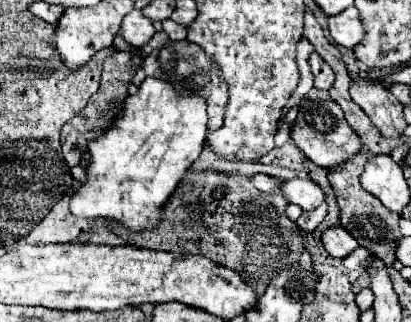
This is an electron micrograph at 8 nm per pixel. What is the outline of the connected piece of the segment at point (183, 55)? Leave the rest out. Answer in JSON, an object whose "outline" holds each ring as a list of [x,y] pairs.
{"outline":[[[168,41],[164,47],[154,49],[146,59],[144,65],[140,67],[140,71],[134,77],[134,85],[140,85],[146,77],[162,77],[164,81],[172,83],[178,91],[178,95],[202,95],[208,103],[208,131],[216,131],[222,127],[224,121],[224,105],[228,101],[228,87],[226,81],[222,79],[220,69],[214,65],[214,61],[204,55],[204,51],[190,43],[190,41]]]}

